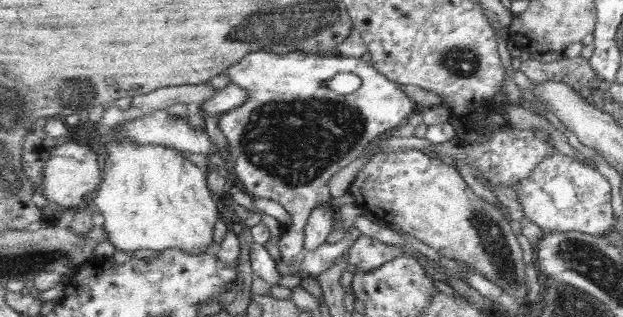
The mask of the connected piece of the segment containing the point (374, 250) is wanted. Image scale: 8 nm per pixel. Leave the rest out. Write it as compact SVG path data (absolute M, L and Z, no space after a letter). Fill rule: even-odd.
M363 234L359 235L355 245L348 252L349 255L343 256L342 261L357 267L356 273L377 271L394 257L404 254L402 249L394 245L385 245Z

